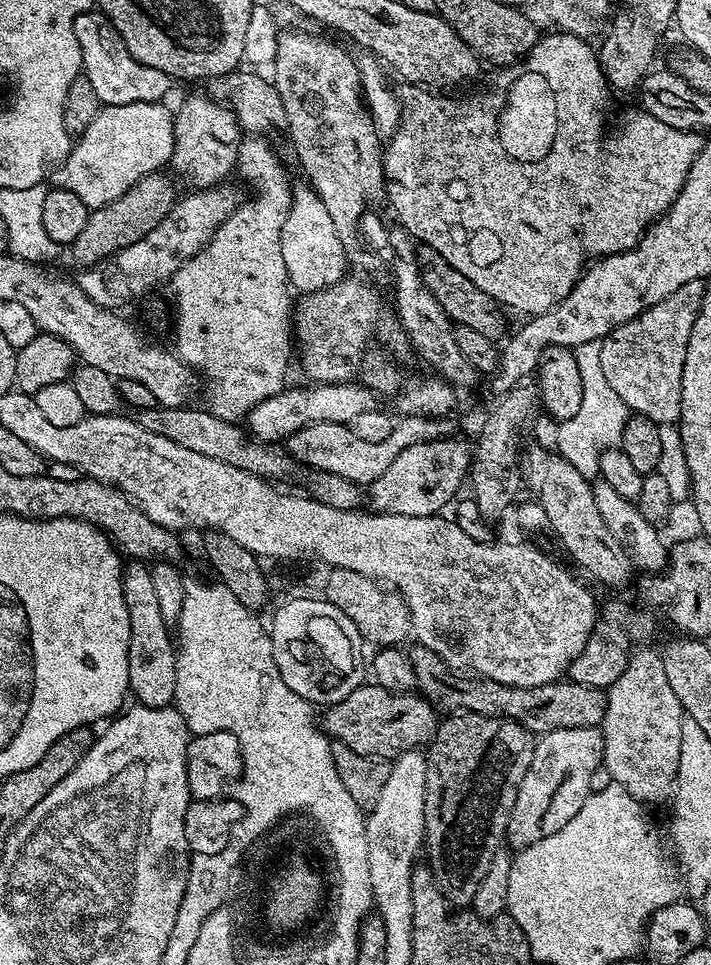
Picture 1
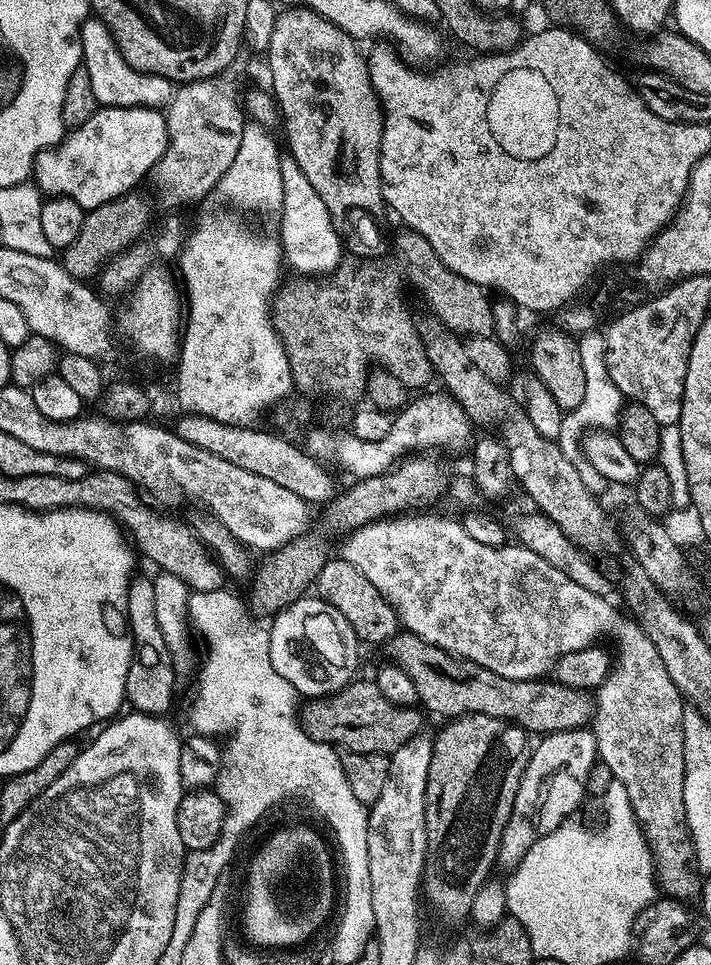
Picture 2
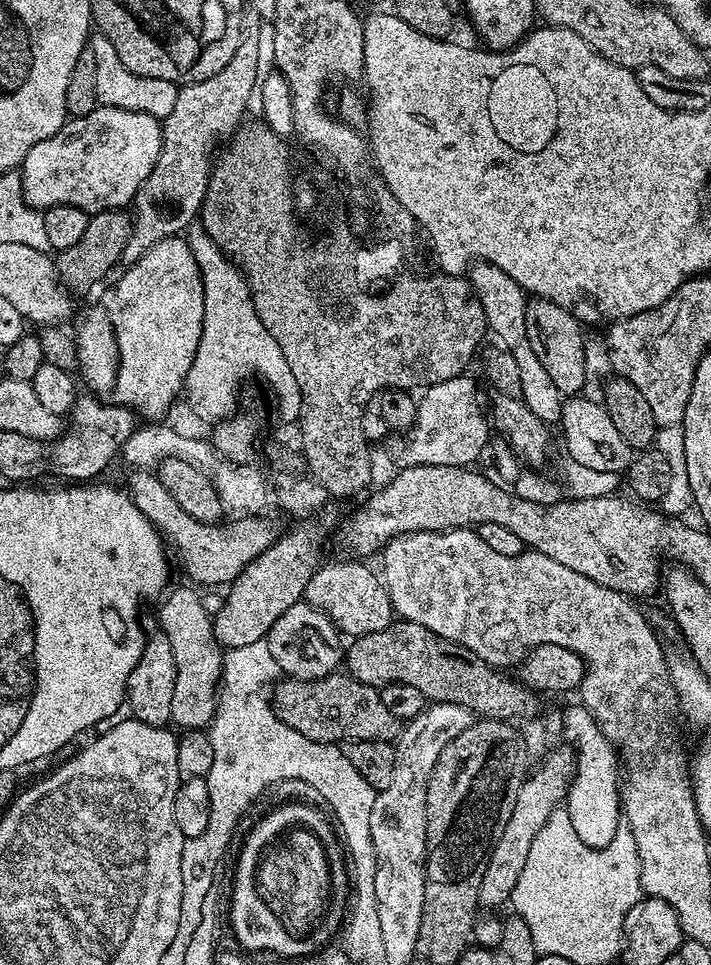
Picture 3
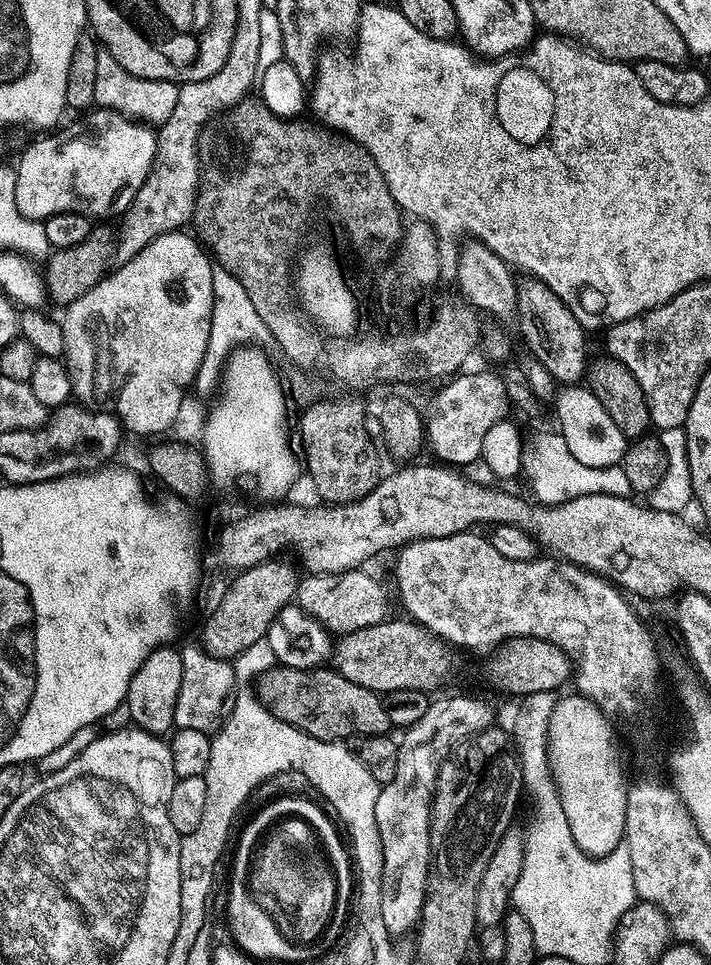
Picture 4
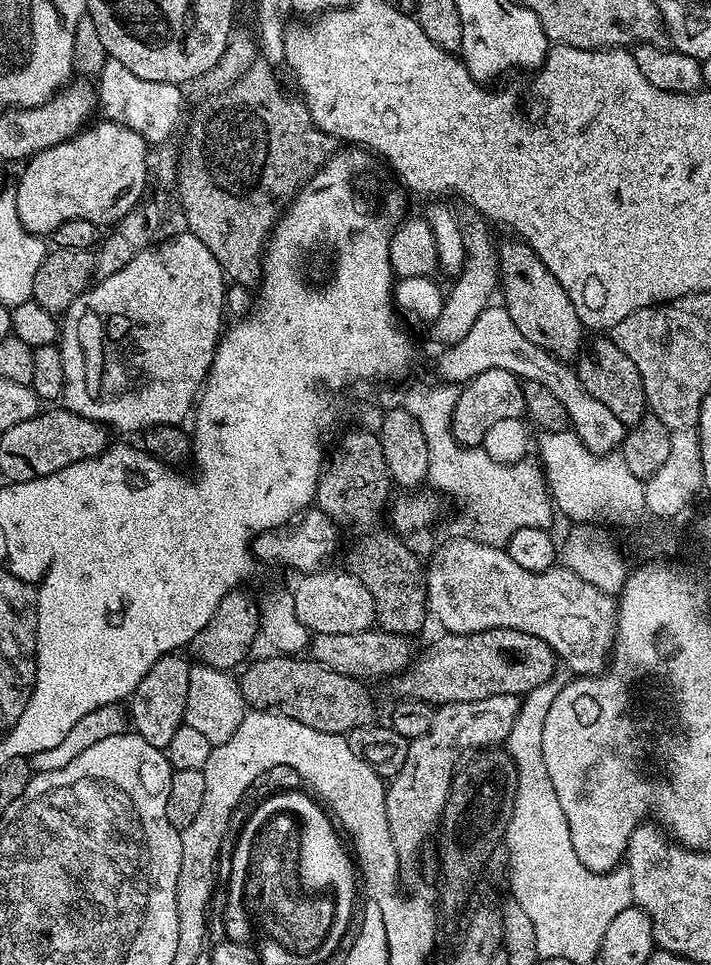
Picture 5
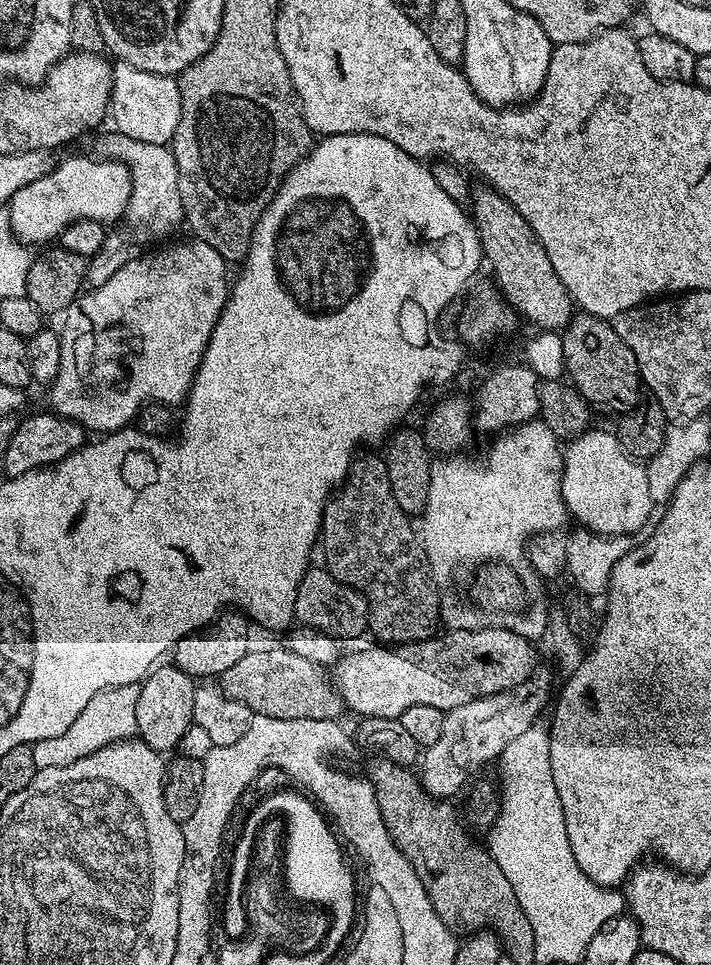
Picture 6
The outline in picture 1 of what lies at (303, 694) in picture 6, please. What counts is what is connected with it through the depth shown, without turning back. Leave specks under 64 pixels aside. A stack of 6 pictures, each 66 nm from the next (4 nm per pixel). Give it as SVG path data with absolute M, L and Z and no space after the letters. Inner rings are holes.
M374 682L361 683L360 687L327 705L323 712L323 731L333 741L350 746L350 750L358 750L363 756L389 762L417 746L427 745L438 727L437 709L423 696L391 692Z

